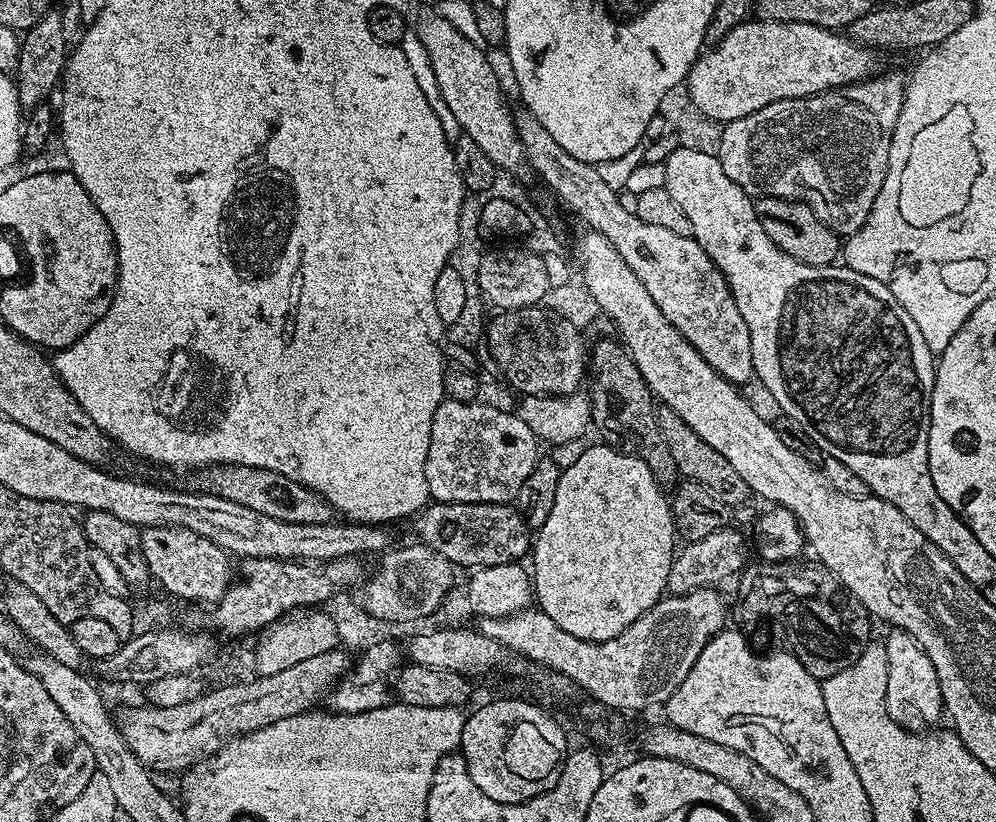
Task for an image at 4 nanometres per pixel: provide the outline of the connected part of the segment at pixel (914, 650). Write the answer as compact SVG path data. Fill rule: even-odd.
M899 630L889 631L889 636L882 640L884 649L886 650L886 698L884 699L884 709L890 714L890 718L894 722L898 722L903 728L909 732L921 733L931 729L945 715L944 699L942 698L942 686L938 682L938 670L934 670L934 662L930 662L930 658L926 658L926 654L922 650L922 646L918 646L918 642L910 634Z

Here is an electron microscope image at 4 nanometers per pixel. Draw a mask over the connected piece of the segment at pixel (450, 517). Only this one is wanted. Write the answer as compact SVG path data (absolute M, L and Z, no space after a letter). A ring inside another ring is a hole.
M432 502L415 517L415 520L415 539L442 554L442 558L446 558L457 569L475 570L523 561L534 543L533 533L524 520L524 515L512 504Z

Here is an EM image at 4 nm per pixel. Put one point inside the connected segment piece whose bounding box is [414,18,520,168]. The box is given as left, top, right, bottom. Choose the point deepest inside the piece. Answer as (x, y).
(468, 84)

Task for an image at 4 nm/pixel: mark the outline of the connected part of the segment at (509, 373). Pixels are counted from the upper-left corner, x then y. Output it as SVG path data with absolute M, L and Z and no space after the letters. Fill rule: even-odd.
M541 306L531 308L514 308L500 310L496 317L486 324L488 352L494 363L500 367L499 375L515 393L524 398L538 396L570 396L581 387L580 379L584 376L584 340L581 329L578 329L559 317L558 314Z

